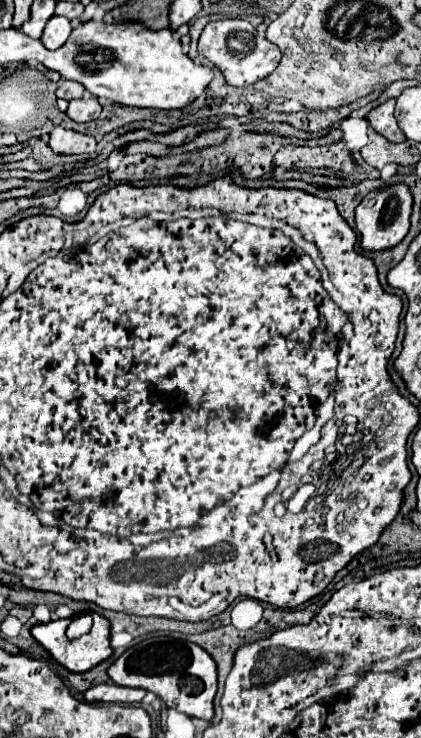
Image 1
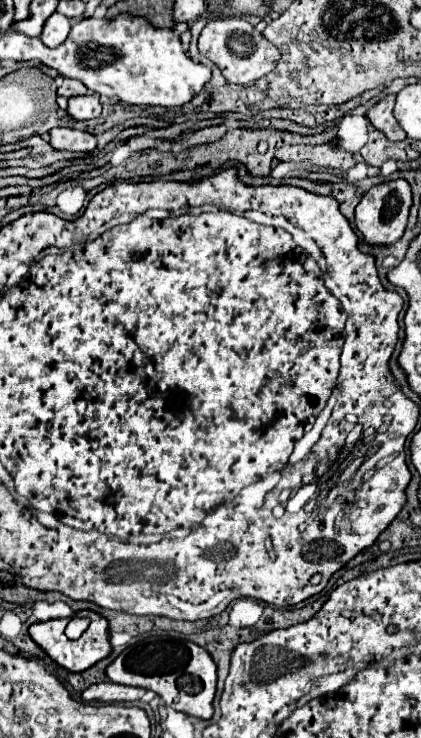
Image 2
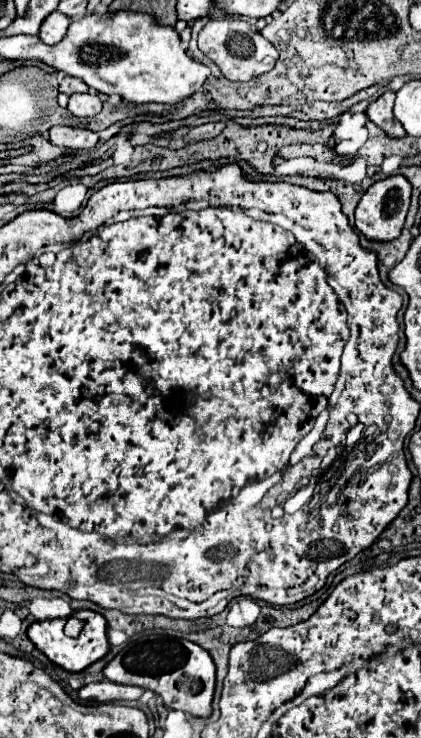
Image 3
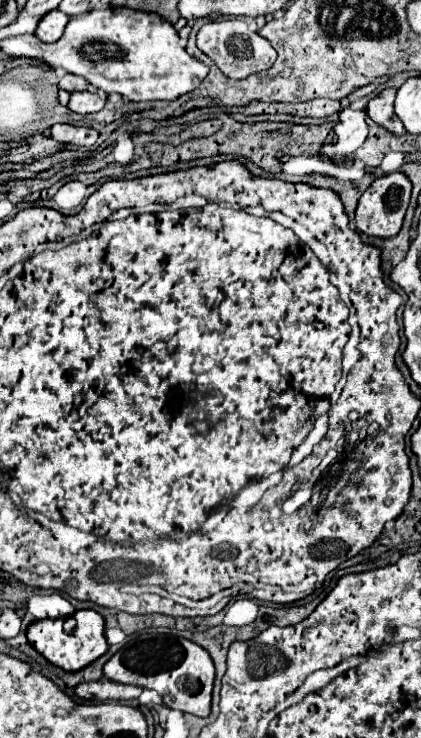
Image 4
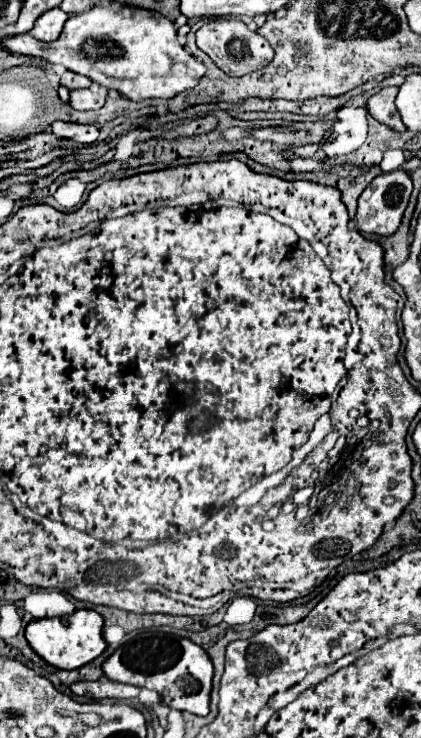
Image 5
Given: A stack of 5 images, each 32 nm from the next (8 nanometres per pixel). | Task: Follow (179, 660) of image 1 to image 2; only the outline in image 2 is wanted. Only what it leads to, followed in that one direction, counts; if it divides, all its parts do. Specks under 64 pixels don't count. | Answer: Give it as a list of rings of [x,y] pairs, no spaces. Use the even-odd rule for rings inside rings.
[[[148,634],[140,638],[136,644],[128,646],[106,668],[106,674],[116,684],[138,686],[156,692],[166,706],[188,716],[210,720],[214,714],[212,700],[216,694],[216,664],[210,658],[210,654],[194,642]]]

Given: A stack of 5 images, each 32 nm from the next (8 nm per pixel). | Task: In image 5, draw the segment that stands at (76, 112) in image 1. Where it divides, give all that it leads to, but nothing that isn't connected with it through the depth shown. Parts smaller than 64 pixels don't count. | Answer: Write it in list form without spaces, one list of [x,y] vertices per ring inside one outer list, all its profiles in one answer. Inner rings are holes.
[[[90,88],[72,90],[70,92],[70,106],[74,110],[100,110],[104,106],[104,94],[94,92]]]

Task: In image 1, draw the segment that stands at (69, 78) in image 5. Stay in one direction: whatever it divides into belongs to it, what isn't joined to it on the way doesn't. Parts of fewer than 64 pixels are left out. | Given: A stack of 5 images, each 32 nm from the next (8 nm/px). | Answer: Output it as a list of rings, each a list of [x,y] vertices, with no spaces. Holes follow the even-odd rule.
[[[62,80],[60,86],[58,86],[58,98],[64,98],[64,100],[76,100],[76,98],[82,98],[86,94],[84,88],[80,88],[78,82],[68,82],[68,80]]]

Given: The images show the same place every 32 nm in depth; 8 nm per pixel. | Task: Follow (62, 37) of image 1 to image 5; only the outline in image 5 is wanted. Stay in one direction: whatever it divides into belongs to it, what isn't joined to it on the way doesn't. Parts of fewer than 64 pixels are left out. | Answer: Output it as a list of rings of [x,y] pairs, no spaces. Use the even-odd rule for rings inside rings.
[[[52,8],[52,10],[44,12],[44,14],[36,20],[36,24],[34,24],[34,28],[30,30],[30,34],[32,34],[34,38],[42,40],[42,42],[54,42],[54,40],[60,36],[60,32],[62,32],[66,20],[68,20],[68,14],[66,14],[66,12],[62,12],[60,8]]]

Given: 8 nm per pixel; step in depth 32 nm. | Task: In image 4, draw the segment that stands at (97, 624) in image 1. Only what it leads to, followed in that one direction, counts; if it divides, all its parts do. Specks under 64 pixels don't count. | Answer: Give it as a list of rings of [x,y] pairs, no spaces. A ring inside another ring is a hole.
[[[78,610],[74,614],[78,626],[76,626],[76,632],[74,634],[66,634],[62,624],[64,624],[64,618],[54,618],[54,620],[38,620],[38,622],[32,622],[26,630],[26,636],[30,640],[30,644],[48,660],[52,662],[54,666],[60,666],[62,670],[68,670],[68,672],[76,672],[76,670],[82,670],[84,666],[92,664],[96,658],[100,658],[106,650],[108,650],[108,642],[106,642],[106,636],[104,636],[104,618],[94,612],[94,610]]]

